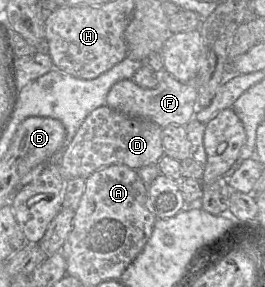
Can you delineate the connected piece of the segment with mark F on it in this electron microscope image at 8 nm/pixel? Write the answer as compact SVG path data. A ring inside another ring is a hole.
M163 70L158 73L158 84L152 89L138 86L133 79L118 81L108 92L106 103L127 116L147 119L164 128L170 124L185 126L197 112L197 97L196 84L182 83Z

